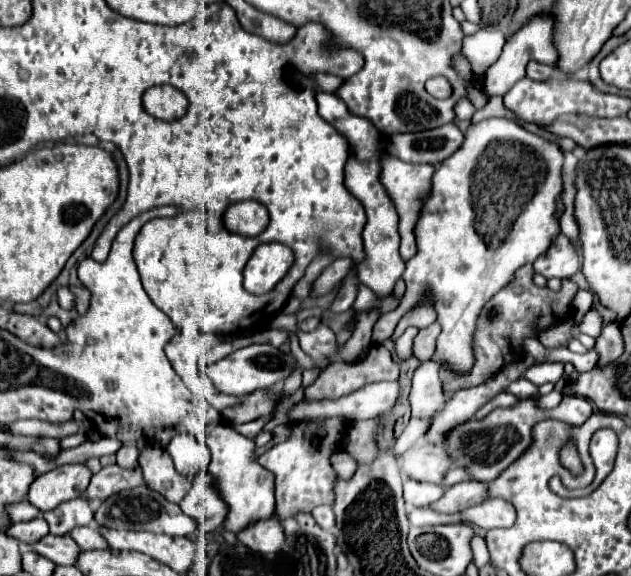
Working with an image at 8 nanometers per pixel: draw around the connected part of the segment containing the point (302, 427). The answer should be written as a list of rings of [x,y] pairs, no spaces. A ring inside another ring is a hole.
[[[316,417],[310,421],[292,423],[292,433],[288,435],[288,439],[276,443],[256,459],[262,467],[266,467],[276,475],[276,515],[280,519],[290,519],[296,517],[298,513],[312,513],[312,509],[318,505],[334,503],[334,485],[338,475],[330,465],[330,457],[340,447],[346,427],[348,427],[346,417],[329,419]],[[310,426],[311,434],[308,433]],[[323,431],[325,431],[325,439],[322,435]],[[310,436],[321,436],[321,443],[314,441]]]

